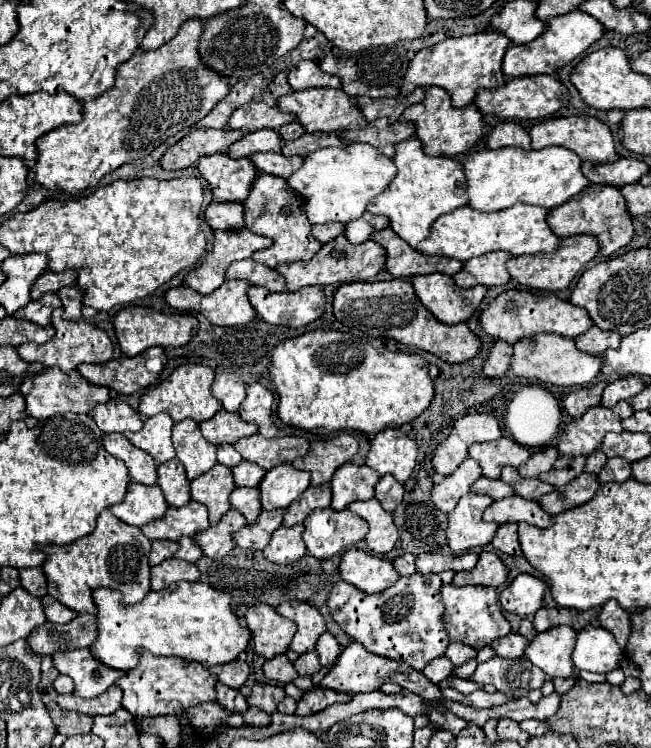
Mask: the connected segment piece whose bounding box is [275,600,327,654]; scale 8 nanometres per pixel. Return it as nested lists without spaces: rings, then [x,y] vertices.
[[[301,600],[283,602],[275,610],[281,616],[291,618],[297,624],[297,632],[295,632],[291,644],[289,644],[289,648],[297,654],[305,654],[305,652],[313,650],[321,632],[327,630],[323,616],[313,606],[309,606],[307,602],[301,602]]]

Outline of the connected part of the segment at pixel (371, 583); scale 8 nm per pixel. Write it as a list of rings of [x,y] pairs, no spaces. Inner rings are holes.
[[[351,548],[343,554],[339,574],[345,582],[353,584],[355,588],[367,594],[383,592],[385,588],[399,580],[399,574],[395,572],[391,562],[357,548]]]

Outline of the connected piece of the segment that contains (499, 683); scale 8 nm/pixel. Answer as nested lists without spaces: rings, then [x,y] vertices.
[[[493,656],[491,660],[477,666],[477,670],[469,676],[477,686],[493,684],[499,692],[505,692],[509,698],[527,696],[531,690],[541,688],[545,682],[545,672],[531,664],[527,658],[505,660]]]

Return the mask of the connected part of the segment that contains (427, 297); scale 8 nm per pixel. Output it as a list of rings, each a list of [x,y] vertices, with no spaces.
[[[445,274],[413,276],[411,284],[421,304],[439,322],[445,322],[445,324],[467,322],[467,318],[477,310],[477,306],[487,294],[485,286],[459,288],[457,284],[453,284],[451,276],[445,276]]]

